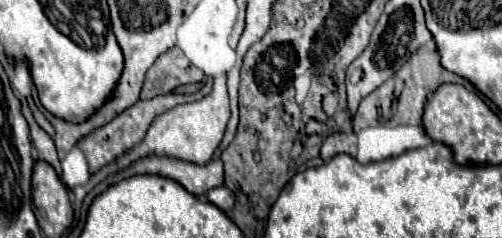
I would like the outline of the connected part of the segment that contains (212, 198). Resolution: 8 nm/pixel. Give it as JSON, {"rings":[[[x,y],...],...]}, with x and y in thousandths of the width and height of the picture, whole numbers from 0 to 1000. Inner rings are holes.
{"rings":[[[446,777],[430,786],[430,794],[418,794],[410,811],[410,828],[414,828],[418,853],[426,853],[442,887],[458,887],[466,870],[466,811],[454,786],[446,786]]]}

